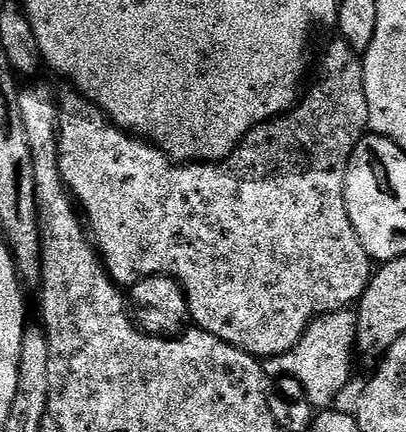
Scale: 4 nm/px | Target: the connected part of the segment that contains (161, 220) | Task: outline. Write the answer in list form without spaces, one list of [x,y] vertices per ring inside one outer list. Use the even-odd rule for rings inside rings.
[[[335,37],[335,40],[327,47],[327,52],[323,55],[323,68],[319,71],[319,80],[311,87],[311,92],[306,92],[305,98],[297,103],[285,115],[279,116],[277,119],[270,119],[267,123],[260,123],[247,134],[247,138],[243,140],[241,146],[235,150],[232,155],[225,159],[220,159],[217,163],[178,163],[169,161],[167,155],[159,150],[158,147],[126,132],[108,119],[107,114],[103,112],[96,103],[92,103],[90,99],[86,99],[82,93],[74,93],[75,95],[67,95],[58,100],[59,105],[59,168],[63,170],[63,184],[67,186],[68,192],[77,200],[78,206],[81,208],[82,214],[89,220],[89,231],[93,236],[93,242],[101,256],[101,262],[107,268],[108,275],[119,284],[120,288],[130,289],[135,286],[141,279],[148,279],[154,275],[167,275],[171,279],[176,279],[179,286],[183,288],[183,292],[187,294],[187,309],[189,319],[192,324],[200,331],[207,331],[213,337],[224,339],[229,345],[233,345],[237,349],[241,349],[246,355],[254,355],[260,360],[272,358],[274,355],[281,355],[291,352],[293,348],[301,341],[303,335],[306,334],[307,328],[320,315],[329,314],[334,311],[340,311],[343,308],[350,308],[352,305],[358,304],[360,297],[365,293],[367,282],[371,280],[373,274],[373,260],[367,254],[367,250],[361,245],[361,241],[357,237],[357,233],[353,229],[353,221],[349,221],[349,209],[345,205],[345,177],[347,176],[347,166],[351,160],[353,149],[359,144],[359,140],[368,134],[369,128],[369,101],[365,97],[365,85],[363,84],[363,60],[353,50],[348,47],[342,37]]]

